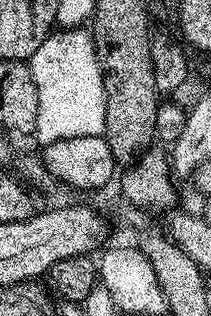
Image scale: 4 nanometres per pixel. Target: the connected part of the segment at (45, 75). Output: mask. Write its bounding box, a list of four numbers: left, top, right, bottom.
[30,27,106,146]

